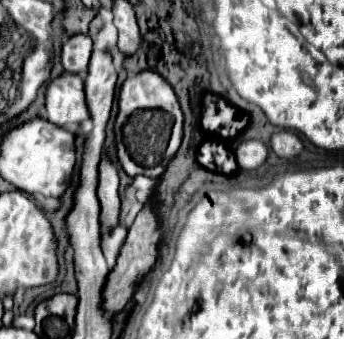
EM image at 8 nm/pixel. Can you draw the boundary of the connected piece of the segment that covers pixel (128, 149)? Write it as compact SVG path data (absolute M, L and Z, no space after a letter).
M139 71L135 77L127 77L119 91L115 129L123 135L123 153L119 153L119 163L125 173L129 177L149 175L157 179L177 153L183 137L183 113L171 85L155 71Z

